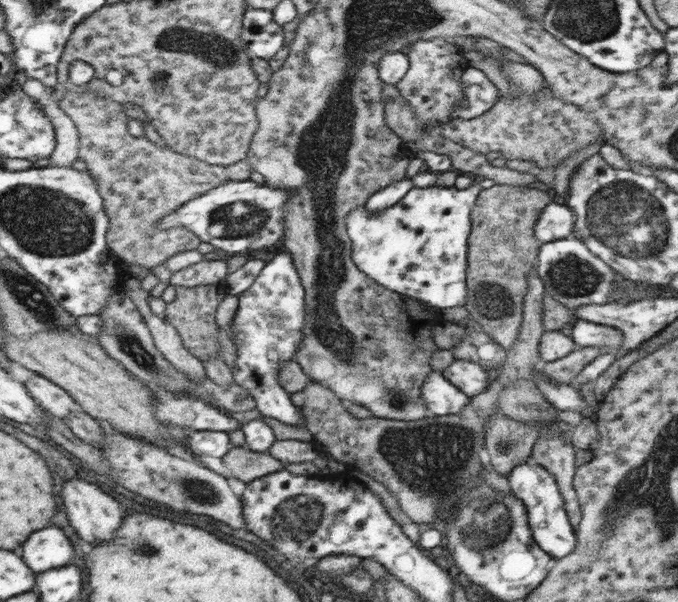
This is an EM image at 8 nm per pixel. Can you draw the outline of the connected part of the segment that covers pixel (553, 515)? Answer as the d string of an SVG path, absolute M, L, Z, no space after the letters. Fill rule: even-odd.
M530 460L526 464L517 466L507 478L511 492L525 503L528 510L528 524L533 530L533 538L538 546L551 555L554 561L563 560L574 552L578 544L577 534L572 530L571 522L568 522L565 500L560 496L560 486L554 474Z

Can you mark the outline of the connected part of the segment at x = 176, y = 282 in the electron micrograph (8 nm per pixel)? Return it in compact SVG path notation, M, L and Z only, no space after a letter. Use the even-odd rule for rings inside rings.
M225 258L217 261L200 261L174 273L172 285L181 288L194 288L204 285L217 285L228 278L229 261Z

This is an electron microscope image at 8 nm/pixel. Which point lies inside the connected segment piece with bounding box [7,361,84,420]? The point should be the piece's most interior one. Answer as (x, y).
(57, 400)

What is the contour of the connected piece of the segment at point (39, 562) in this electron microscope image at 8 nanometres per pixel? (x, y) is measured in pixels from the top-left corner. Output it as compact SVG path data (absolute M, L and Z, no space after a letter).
M62 528L40 530L26 542L24 558L36 572L70 566L76 558L76 546Z

